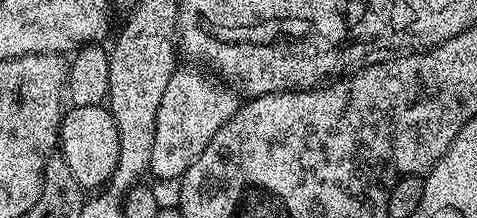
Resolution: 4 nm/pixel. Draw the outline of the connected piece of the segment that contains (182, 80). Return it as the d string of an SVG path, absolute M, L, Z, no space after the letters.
M179 66L172 74L164 90L164 98L160 101L160 114L156 114L156 142L152 142L150 163L153 175L162 180L177 181L186 173L188 166L204 154L204 146L212 142L216 130L223 128L238 112L239 93L233 87L225 88L221 84L223 81L218 80L186 66Z

